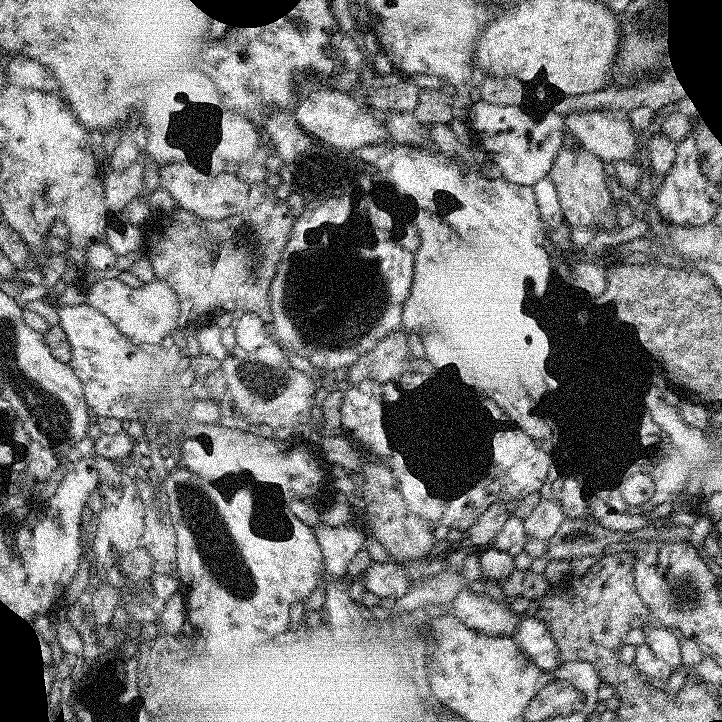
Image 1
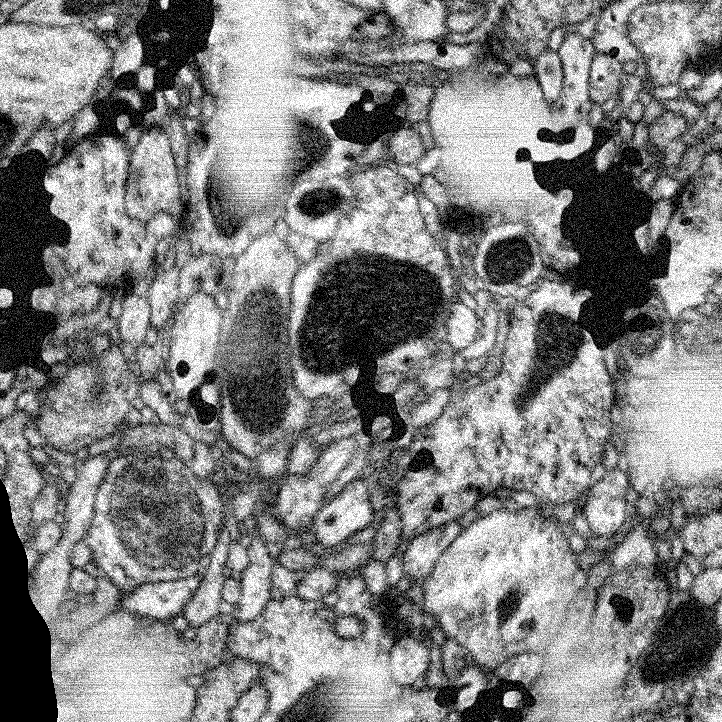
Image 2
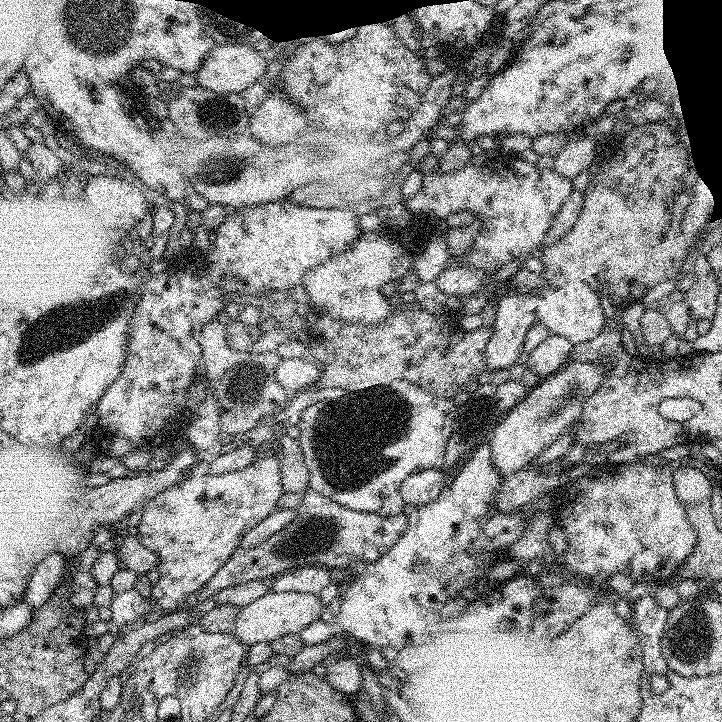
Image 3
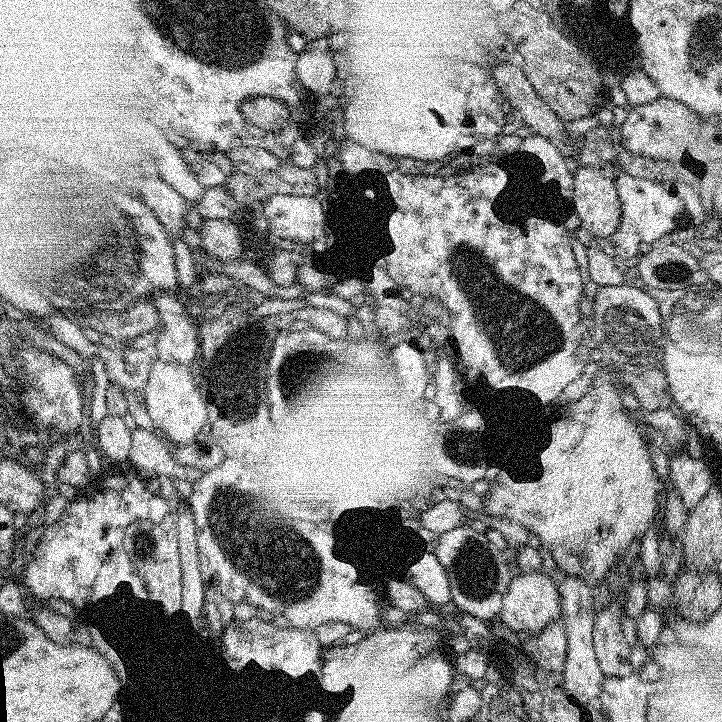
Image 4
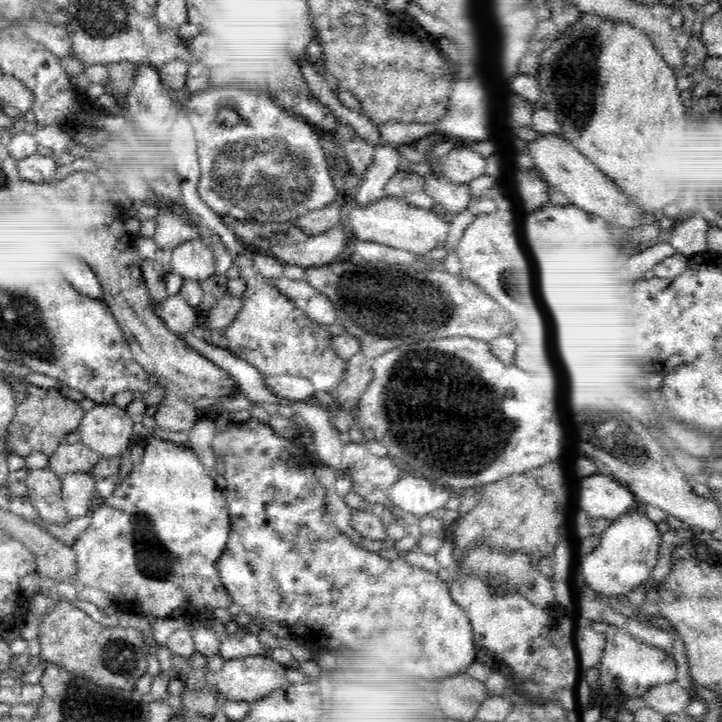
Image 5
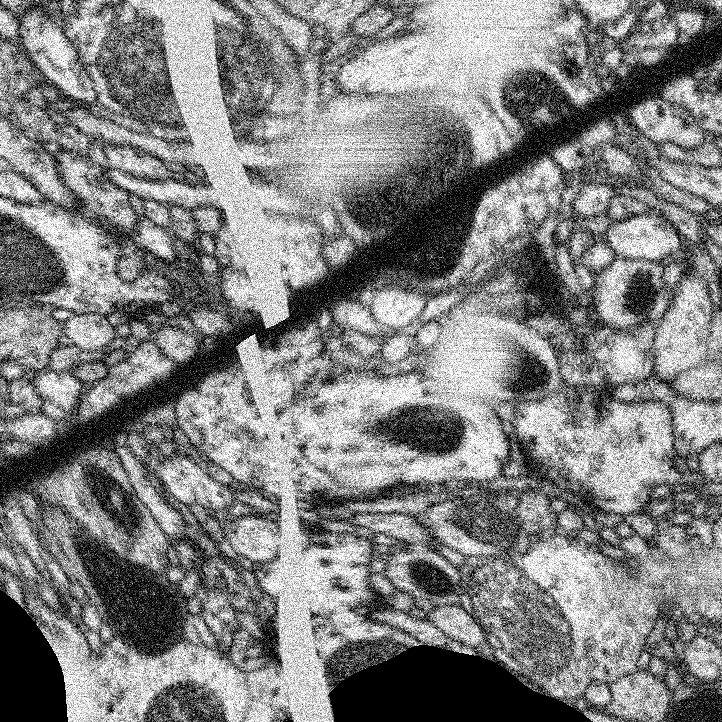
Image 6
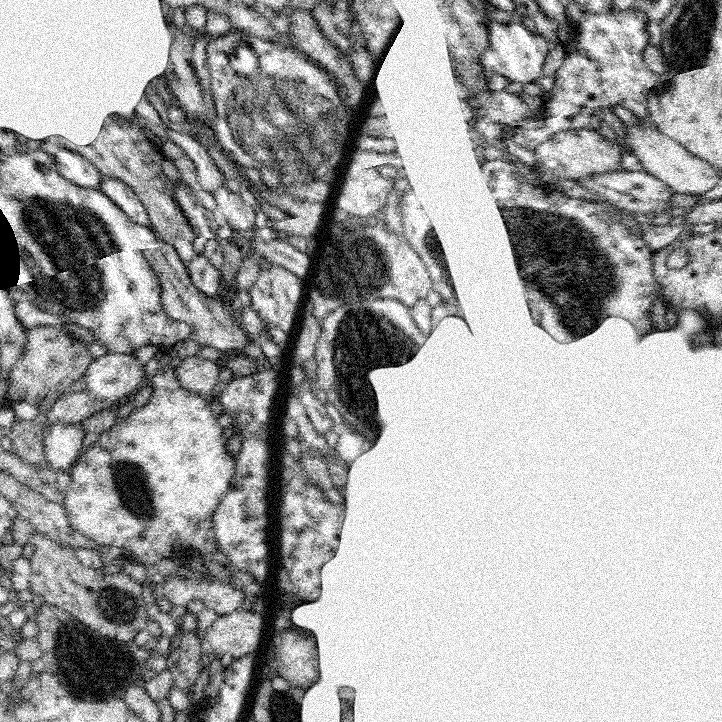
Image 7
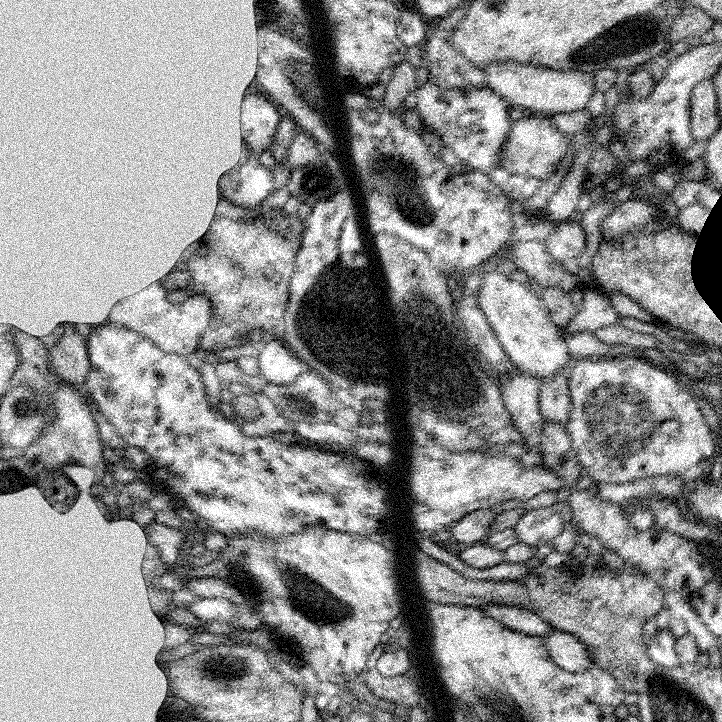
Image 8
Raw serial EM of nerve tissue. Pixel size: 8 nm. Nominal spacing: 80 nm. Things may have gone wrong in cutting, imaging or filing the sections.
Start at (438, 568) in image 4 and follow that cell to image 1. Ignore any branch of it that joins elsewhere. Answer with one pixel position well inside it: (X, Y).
(236, 140)

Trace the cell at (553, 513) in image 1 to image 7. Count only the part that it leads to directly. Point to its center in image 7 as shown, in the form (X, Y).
(231, 210)

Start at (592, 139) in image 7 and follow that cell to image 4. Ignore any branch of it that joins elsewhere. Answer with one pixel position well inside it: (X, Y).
(157, 551)

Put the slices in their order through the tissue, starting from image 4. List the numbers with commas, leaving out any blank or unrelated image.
4, 2, 6, 7, 5, 8, 3, 1

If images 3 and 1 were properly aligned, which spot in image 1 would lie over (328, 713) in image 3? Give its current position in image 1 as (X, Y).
(633, 293)

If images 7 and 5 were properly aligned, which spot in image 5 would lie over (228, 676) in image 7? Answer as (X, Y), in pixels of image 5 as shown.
(241, 719)

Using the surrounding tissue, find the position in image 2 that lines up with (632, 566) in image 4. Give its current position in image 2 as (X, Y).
(617, 144)

